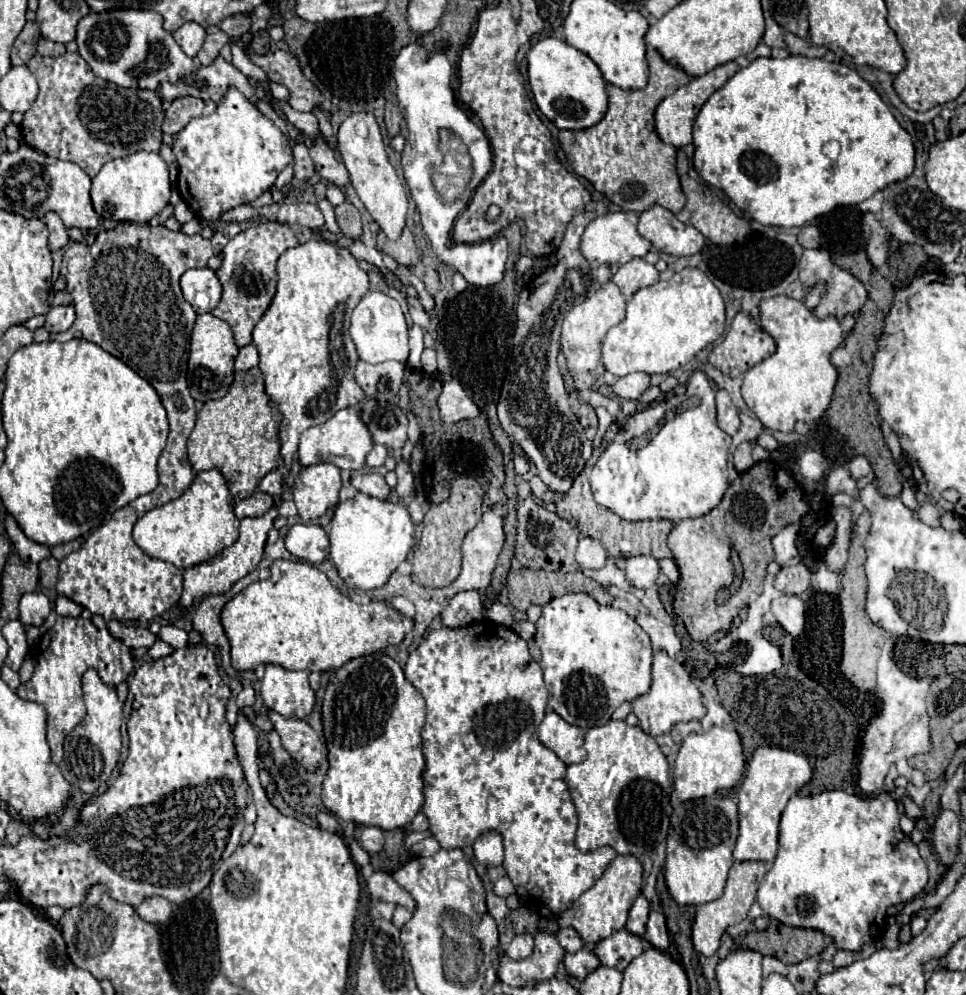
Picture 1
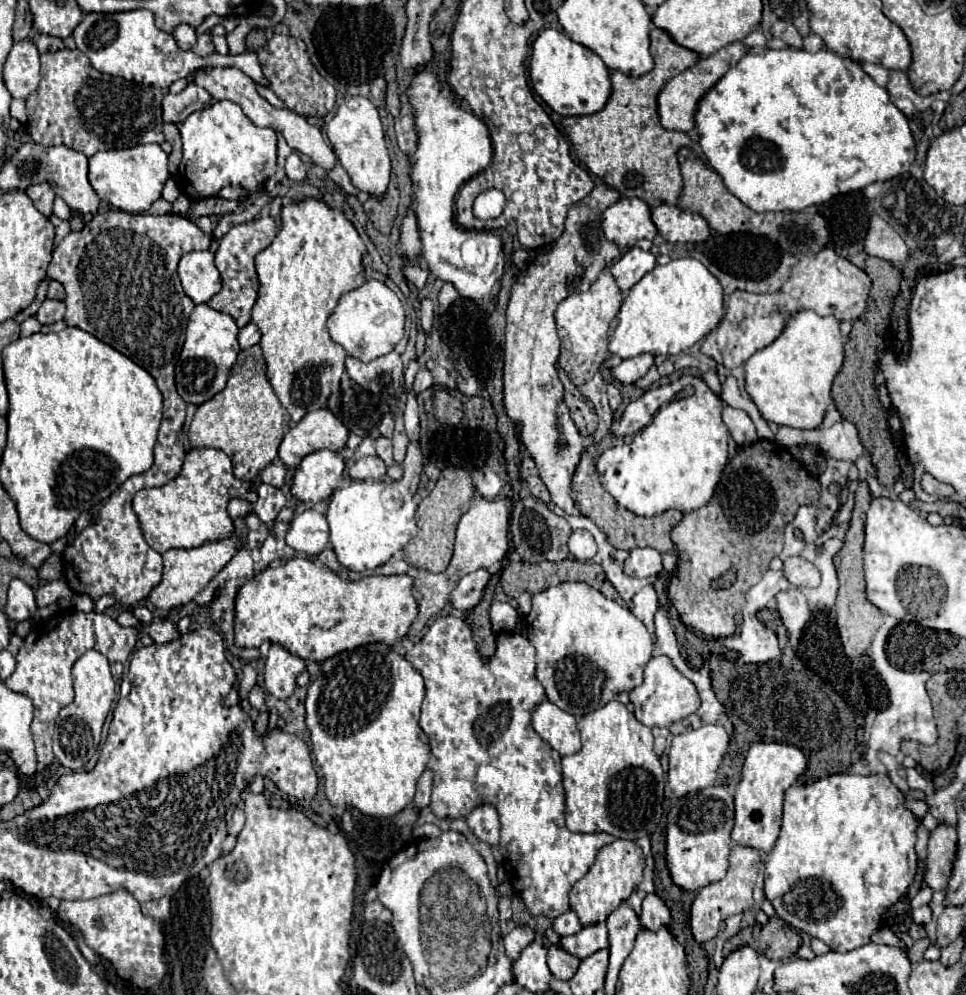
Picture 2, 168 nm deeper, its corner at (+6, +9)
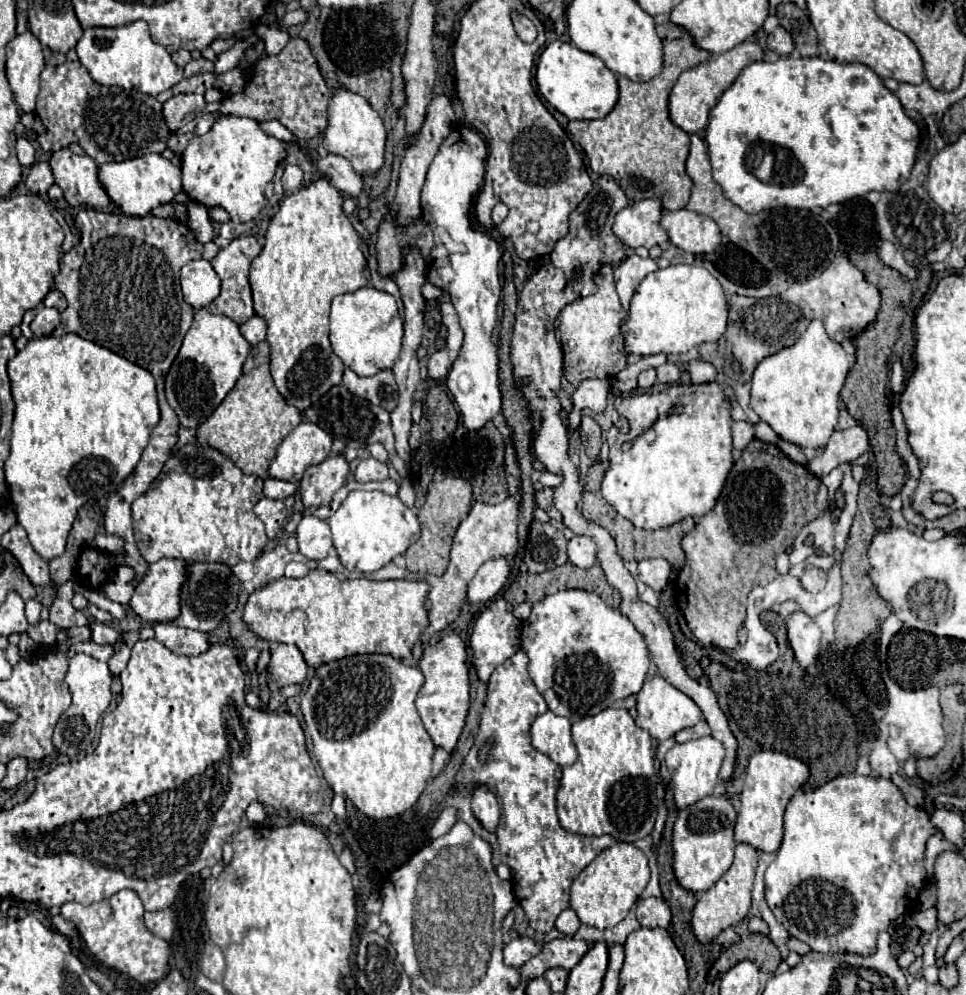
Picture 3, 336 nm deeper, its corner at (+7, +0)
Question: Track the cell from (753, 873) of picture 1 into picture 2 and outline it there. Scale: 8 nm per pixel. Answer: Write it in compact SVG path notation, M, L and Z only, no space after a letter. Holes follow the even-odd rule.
M734 845L732 853L730 853L730 867L728 867L728 875L722 881L710 883L704 889L698 891L694 903L692 903L692 913L690 913L690 927L694 933L694 939L698 943L704 943L708 939L714 939L720 923L724 919L728 919L730 915L736 913L744 913L748 909L752 909L754 899L752 899L752 889L758 877L758 869L760 869L760 851L754 847L742 847L742 845Z

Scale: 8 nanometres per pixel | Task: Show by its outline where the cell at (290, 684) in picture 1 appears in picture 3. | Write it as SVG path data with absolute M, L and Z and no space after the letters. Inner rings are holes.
M277 644L271 652L269 672L273 676L273 682L279 684L279 688L283 688L283 686L289 686L289 684L305 682L307 664L305 664L297 646Z

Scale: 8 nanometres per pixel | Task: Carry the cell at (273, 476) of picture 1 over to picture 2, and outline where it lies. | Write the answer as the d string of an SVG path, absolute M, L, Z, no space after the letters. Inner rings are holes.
M270 463L260 473L260 481L266 483L266 485L274 485L274 487L282 487L284 485L284 477L286 477L286 467L284 465L276 465L276 463Z

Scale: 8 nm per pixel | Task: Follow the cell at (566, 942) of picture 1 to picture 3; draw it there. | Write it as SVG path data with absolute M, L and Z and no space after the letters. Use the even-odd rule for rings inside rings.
M571 908L563 910L563 912L559 914L559 918L557 918L557 924L555 924L555 928L557 928L561 934L565 934L565 936L573 936L573 934L579 930L579 926L581 926L581 922L579 922L577 914L575 914Z

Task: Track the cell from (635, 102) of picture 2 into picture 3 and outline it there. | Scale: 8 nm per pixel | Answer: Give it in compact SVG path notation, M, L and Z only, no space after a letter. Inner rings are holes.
M673 22L657 24L657 36L663 42L663 70L649 82L633 82L619 78L619 100L615 108L599 120L569 122L567 130L583 148L595 174L613 176L629 200L639 196L659 196L665 210L681 210L691 194L691 180L685 174L689 152L689 134L673 126L669 120L667 98L679 74L709 60L709 54L693 44L693 38ZM677 148L677 150L671 150ZM657 150L657 152L655 152ZM655 176L655 178L651 178Z

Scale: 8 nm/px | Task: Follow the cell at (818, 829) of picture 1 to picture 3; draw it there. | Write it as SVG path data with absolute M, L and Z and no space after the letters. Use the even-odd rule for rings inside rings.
M837 776L831 782L827 782L821 788L815 788L811 792L803 792L799 790L787 804L785 810L785 836L781 842L781 848L777 850L777 858L775 862L767 868L765 872L765 900L771 908L771 912L775 914L775 918L789 930L791 936L799 938L801 942L809 944L811 950L815 952L847 952L847 954L859 954L859 956L871 956L875 952L875 942L877 942L877 934L887 930L889 924L901 916L909 904L917 902L917 896L925 884L925 842L931 834L935 834L937 828L929 822L929 814L921 808L913 808L905 802L901 790L885 778L875 778L875 776ZM825 920L835 920L839 932L829 934L829 930L823 928Z

